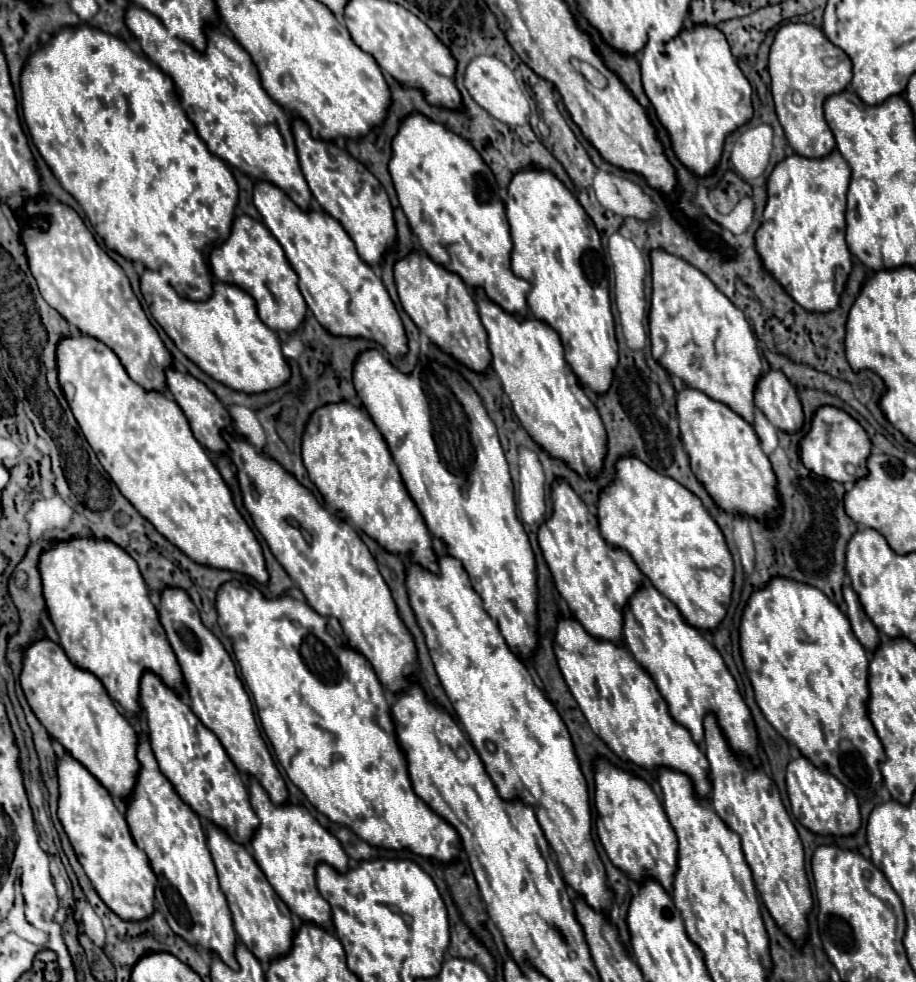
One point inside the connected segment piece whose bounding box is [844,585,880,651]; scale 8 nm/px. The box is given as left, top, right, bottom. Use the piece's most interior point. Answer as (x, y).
(863, 628)

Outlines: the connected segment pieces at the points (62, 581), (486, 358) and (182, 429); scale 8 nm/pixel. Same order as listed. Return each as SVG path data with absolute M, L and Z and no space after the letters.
M74 537L70 541L54 539L52 545L42 551L38 569L42 575L46 609L60 635L62 649L78 667L94 673L102 681L108 695L130 717L134 719L140 717L138 685L146 669L160 675L162 681L172 689L182 685L182 673L176 655L158 621L156 607L148 597L148 587L138 571L136 561L122 547L116 547L116 543L112 543L110 539L96 539L96 537Z
M412 251L394 263L394 281L404 311L432 343L454 355L466 367L480 373L486 371L492 359L486 343L486 331L480 323L478 307L470 287L456 273L432 261L428 255Z
M84 333L60 339L56 345L56 367L60 389L64 391L64 397L84 437L120 493L138 509L138 513L196 563L244 573L260 583L268 583L268 571L256 535L234 507L230 489L206 455L204 447L194 439L188 419L184 417L178 403L162 391L144 391L130 379L110 347Z

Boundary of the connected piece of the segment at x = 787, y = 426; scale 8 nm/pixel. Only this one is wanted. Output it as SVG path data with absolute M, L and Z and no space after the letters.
M768 369L756 381L754 405L782 431L796 433L802 427L804 415L796 387L778 369Z

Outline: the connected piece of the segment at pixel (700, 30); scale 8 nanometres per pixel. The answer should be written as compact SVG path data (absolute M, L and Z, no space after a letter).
M694 25L662 47L648 43L640 51L640 72L644 91L660 123L668 129L678 159L696 175L710 173L722 155L724 139L752 117L752 89L734 61L724 33L712 25Z

